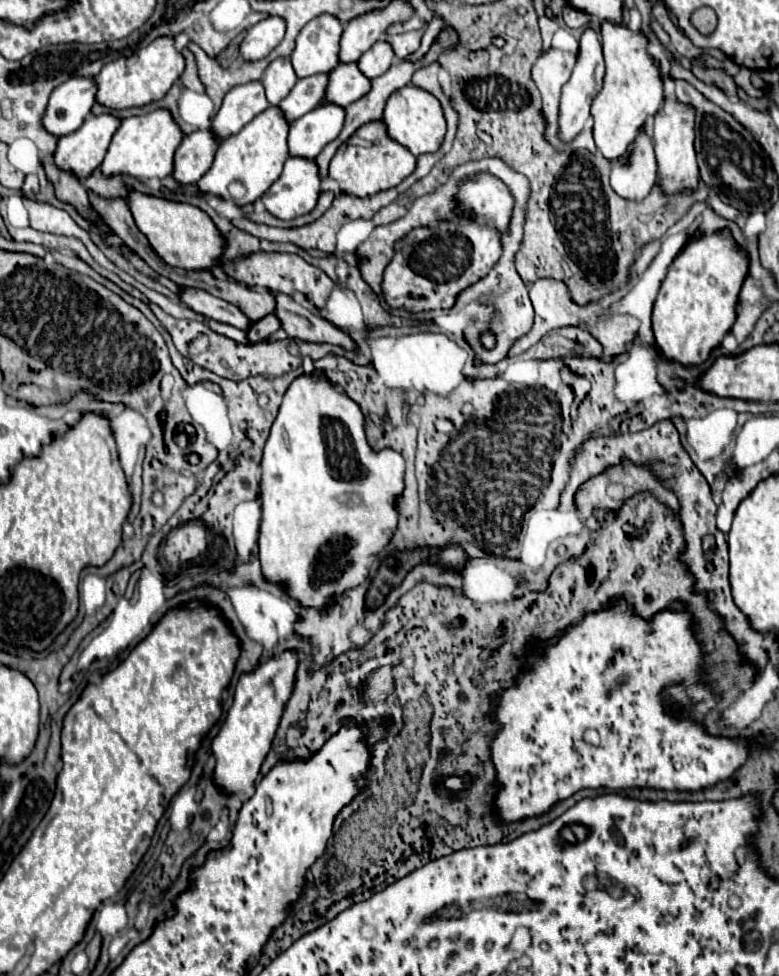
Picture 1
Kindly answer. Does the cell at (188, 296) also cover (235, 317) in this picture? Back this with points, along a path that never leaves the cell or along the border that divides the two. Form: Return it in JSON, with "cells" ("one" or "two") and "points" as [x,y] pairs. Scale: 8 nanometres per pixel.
{"cells":"one","points":[[234,318]]}

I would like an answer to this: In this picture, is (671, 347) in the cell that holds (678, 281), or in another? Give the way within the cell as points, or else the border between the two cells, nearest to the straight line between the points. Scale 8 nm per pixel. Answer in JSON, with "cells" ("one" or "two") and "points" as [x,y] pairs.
{"cells":"one","points":[[679,314]]}

